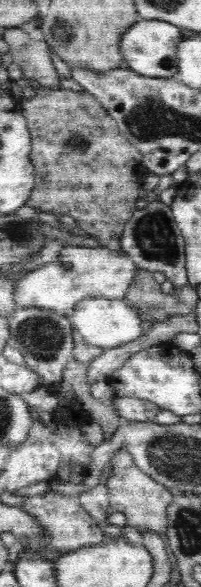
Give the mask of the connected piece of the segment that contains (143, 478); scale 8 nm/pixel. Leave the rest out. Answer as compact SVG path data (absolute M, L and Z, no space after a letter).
M121 449L110 460L111 475L107 477L108 503L111 509L123 513L126 525L135 527L139 531L149 528L153 532L166 534L168 517L166 507L171 503L173 496L164 485L157 483L152 477L143 473L136 465L132 456Z

